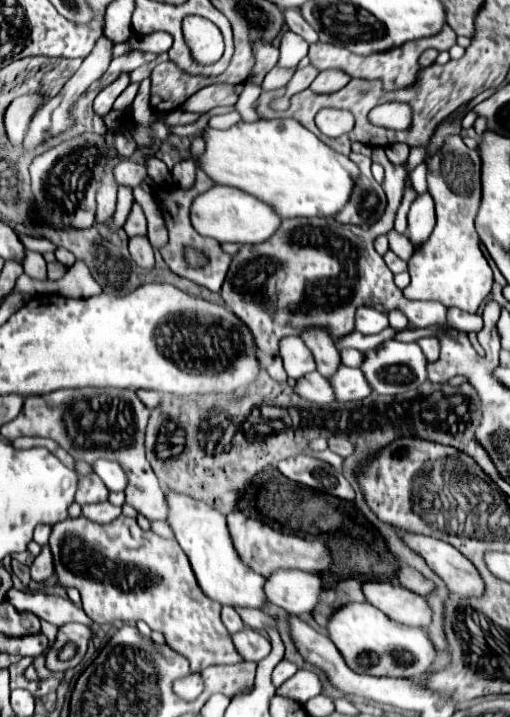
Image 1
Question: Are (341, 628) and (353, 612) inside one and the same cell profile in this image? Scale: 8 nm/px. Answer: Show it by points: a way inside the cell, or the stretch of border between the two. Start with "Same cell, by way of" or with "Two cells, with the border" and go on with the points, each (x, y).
Same cell, by way of (348, 619)

